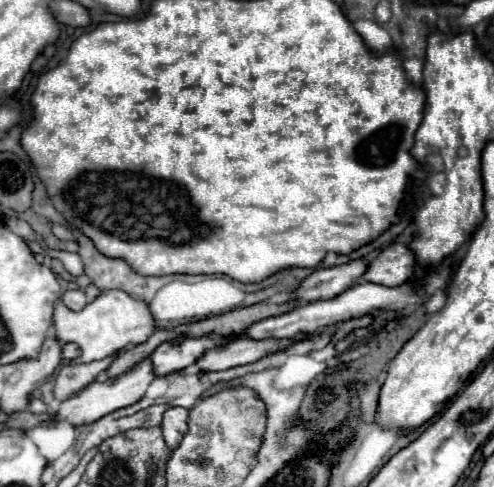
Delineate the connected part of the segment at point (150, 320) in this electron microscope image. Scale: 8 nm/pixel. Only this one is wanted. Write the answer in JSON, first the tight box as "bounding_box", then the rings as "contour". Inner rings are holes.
{"bounding_box":[54,290,156,364],"contour":[[[122,290],[102,292],[94,302],[90,302],[84,310],[72,312],[62,302],[56,304],[54,312],[54,332],[62,344],[76,342],[80,346],[80,356],[76,360],[64,364],[88,364],[94,360],[102,360],[116,352],[128,350],[132,346],[144,344],[156,332],[156,320],[150,306],[144,300],[128,296]]]}

